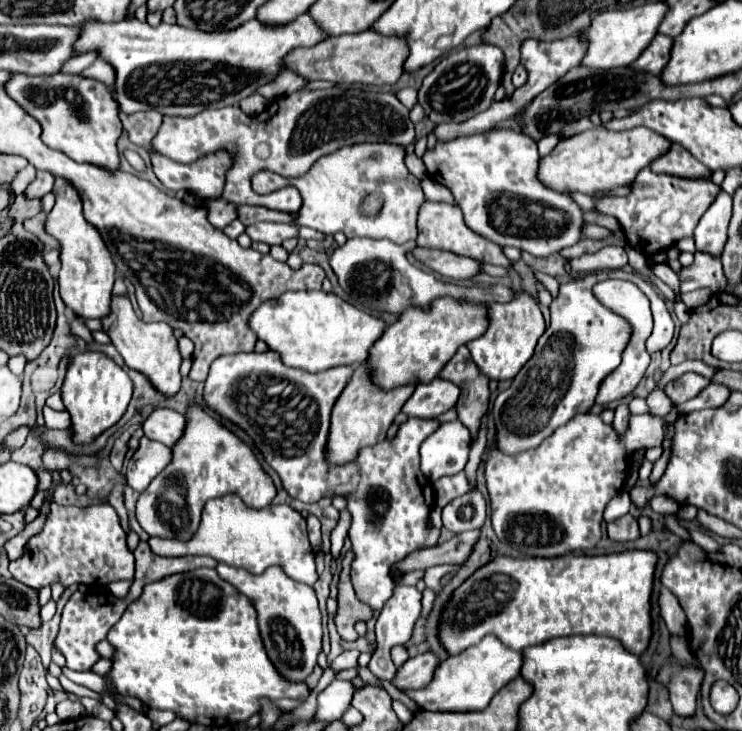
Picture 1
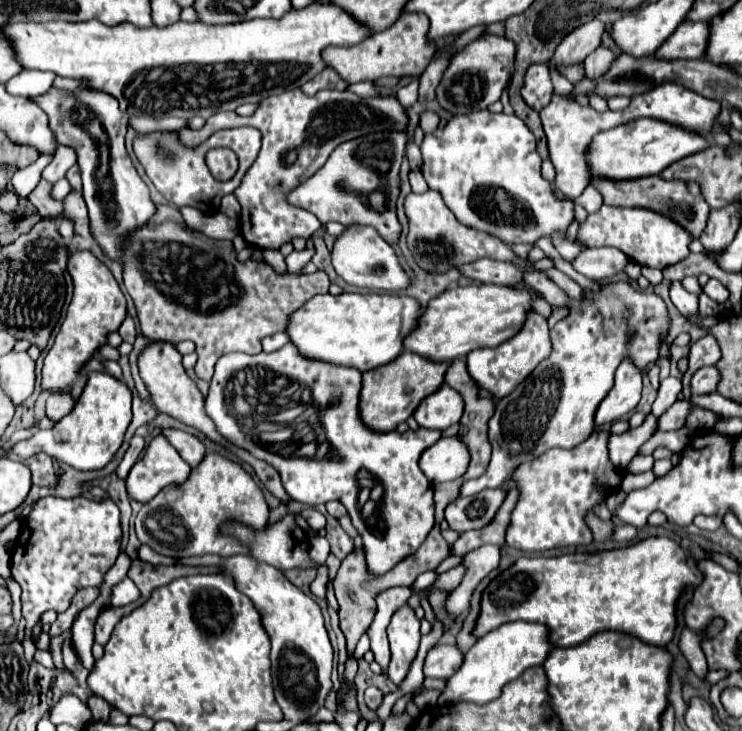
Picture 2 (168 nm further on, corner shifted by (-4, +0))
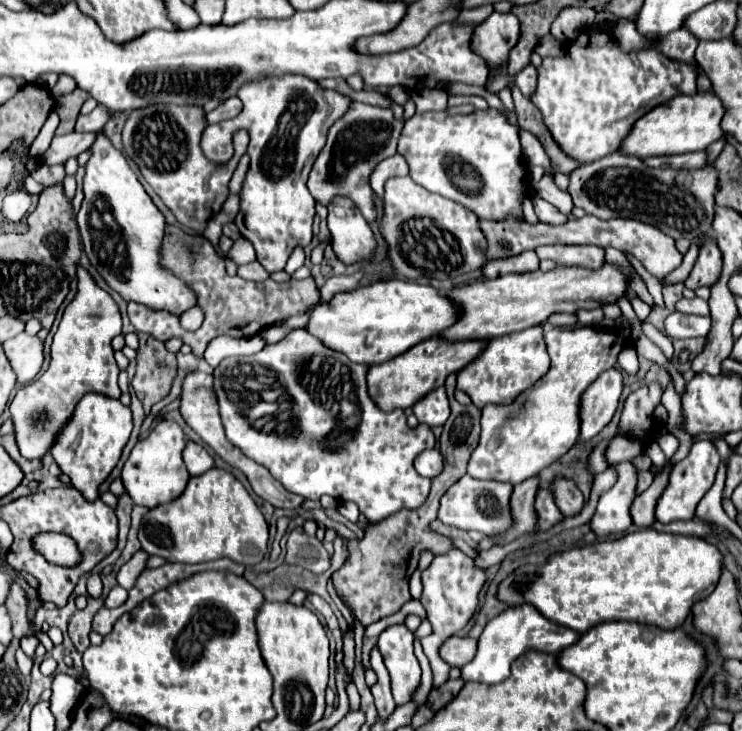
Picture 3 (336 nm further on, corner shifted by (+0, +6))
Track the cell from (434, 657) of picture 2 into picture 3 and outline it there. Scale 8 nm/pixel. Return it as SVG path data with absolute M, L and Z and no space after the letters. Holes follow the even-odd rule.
M451 636L443 646L441 646L441 656L447 658L451 666L465 666L471 662L477 650L477 640L469 636Z

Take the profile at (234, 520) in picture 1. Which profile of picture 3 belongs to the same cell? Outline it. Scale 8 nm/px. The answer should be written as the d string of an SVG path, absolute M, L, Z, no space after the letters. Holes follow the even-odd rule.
M139 550L139 552L119 570L119 574L117 574L119 586L123 586L125 590L131 590L131 586L133 586L135 580L137 580L137 576L145 570L147 558L149 558L149 556L147 556L143 550Z

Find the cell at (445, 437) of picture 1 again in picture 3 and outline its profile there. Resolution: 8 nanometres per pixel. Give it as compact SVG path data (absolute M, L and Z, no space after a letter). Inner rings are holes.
M437 448L425 450L415 458L415 470L425 478L435 478L443 470L443 456Z

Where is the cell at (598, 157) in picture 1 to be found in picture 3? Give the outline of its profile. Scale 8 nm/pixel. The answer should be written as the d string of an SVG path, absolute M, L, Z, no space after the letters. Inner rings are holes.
M715 92L675 96L669 102L647 112L643 118L639 118L639 122L635 122L629 136L621 144L621 152L643 160L649 156L667 156L667 154L705 150L709 144L713 144L723 136L721 130L723 114L725 114L725 106Z

